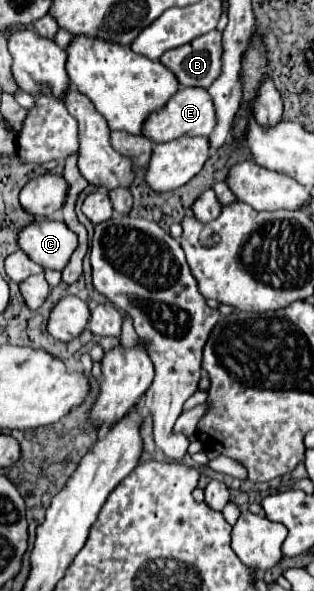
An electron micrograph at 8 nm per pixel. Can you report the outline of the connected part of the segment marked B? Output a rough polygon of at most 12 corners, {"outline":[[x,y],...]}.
{"outline":[[222,31],[160,57],[184,87],[208,89],[222,73]]}

